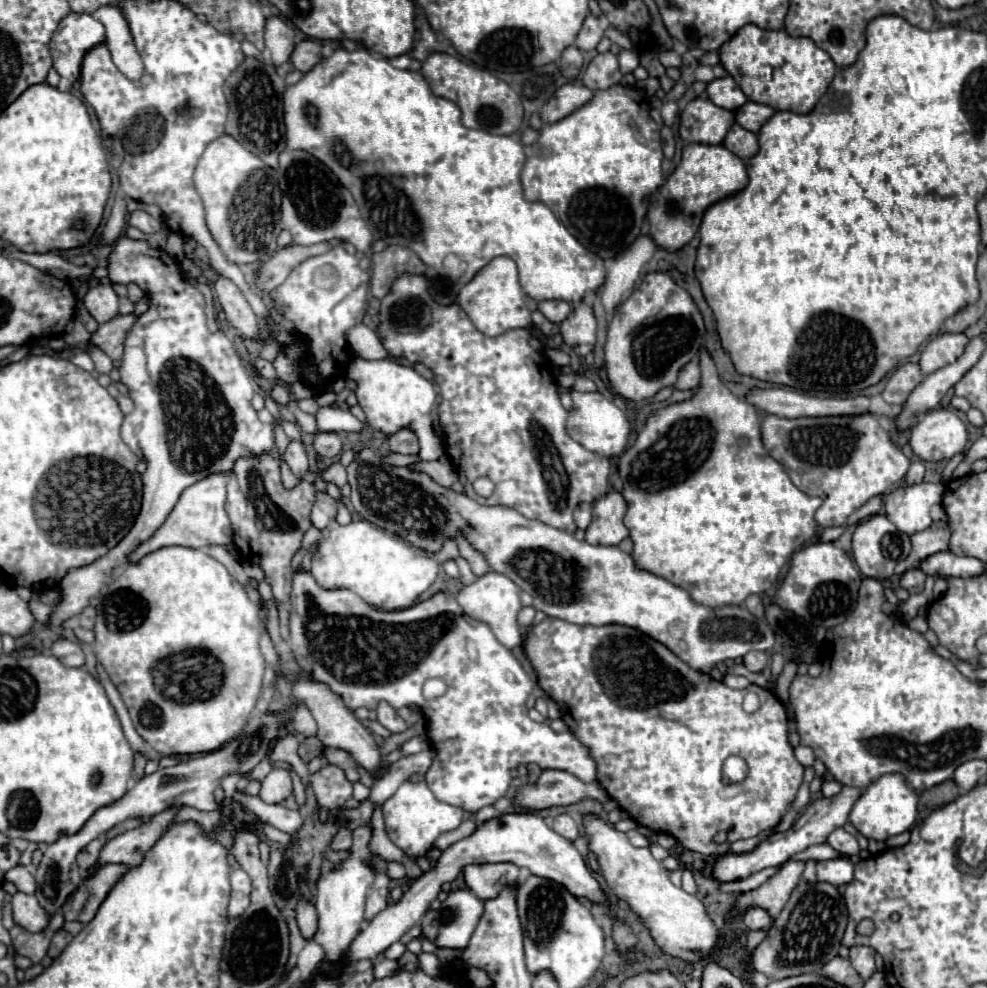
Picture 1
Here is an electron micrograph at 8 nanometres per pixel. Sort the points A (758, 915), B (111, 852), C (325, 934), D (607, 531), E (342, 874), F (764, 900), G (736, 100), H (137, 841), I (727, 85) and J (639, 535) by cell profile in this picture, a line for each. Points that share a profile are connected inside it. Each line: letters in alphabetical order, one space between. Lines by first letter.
A
B H
C E
D
F
G I
J

